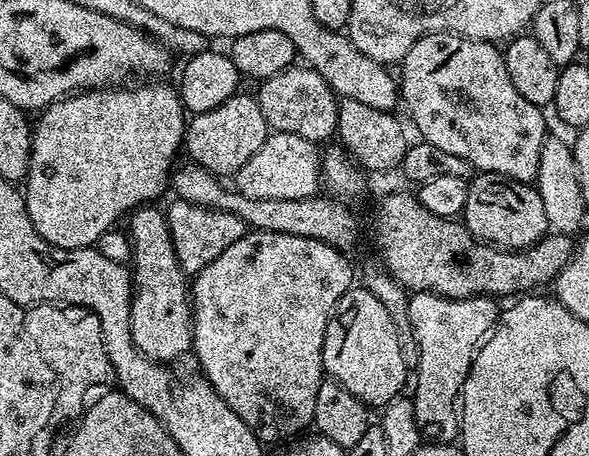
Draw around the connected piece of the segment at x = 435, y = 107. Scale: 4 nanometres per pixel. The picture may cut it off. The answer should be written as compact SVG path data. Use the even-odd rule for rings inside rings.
M445 32L426 34L400 63L400 98L422 133L421 141L460 156L475 171L533 183L542 141L548 136L545 113L516 92L502 56L493 42Z

